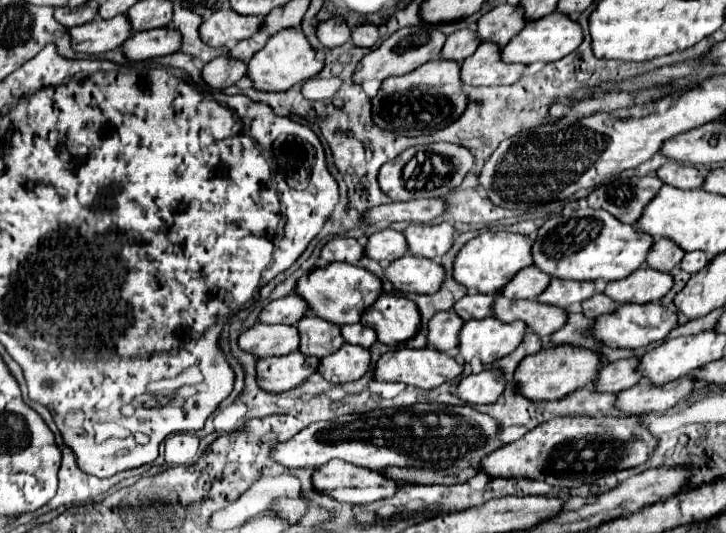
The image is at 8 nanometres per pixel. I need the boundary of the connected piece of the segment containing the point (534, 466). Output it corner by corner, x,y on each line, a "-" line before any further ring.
556,417
528,431
522,439
496,449
490,457
484,457
480,471
502,479
532,477
554,487
592,483
614,471
640,465
650,457
656,439
640,427
638,419
640,417
606,417
600,423
600,417

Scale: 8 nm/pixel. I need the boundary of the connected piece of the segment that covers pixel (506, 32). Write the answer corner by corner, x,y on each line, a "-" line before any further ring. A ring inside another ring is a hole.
496,5
492,11
482,15
476,23
476,35
480,41
492,41
504,47
524,27
524,13
516,5

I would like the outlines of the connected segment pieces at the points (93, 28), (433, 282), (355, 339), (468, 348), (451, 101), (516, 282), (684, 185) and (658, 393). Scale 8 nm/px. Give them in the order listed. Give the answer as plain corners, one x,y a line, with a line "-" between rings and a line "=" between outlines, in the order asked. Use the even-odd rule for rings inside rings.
118,15
112,19
94,19
90,23
70,27
70,47
76,53
106,53
118,49
130,35
130,21
126,15
=
404,255
384,269
384,277
402,293
436,293
444,279
440,263
=
354,323
354,325
344,325
340,329
342,337
346,343
352,343
352,345
360,345
360,347
370,347
372,343
376,343
376,333
374,329
368,329
360,323
=
496,317
466,321
458,333
460,357
466,363
478,357
484,365
490,365
512,353
520,345
524,333
526,325
522,321
502,323
=
434,59
402,77
386,79
372,99
372,121
390,133
428,135
456,121
464,109
466,95
462,93
460,65
456,61
=
534,265
518,271
502,289
502,295
508,299
536,299
550,283
550,275
538,271
=
668,161
664,163
658,171
656,177
662,179
662,183
678,187
678,189
698,189
704,183
704,175
692,167
692,165
682,165
678,161
=
686,375
682,379
670,381
662,387
646,385
644,381
620,391
616,397
616,409
624,415
644,415
644,413
658,413
672,409
678,401
686,399
690,391
694,389
692,375

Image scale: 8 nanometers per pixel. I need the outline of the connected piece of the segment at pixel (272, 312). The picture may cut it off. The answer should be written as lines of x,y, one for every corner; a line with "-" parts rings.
288,295
276,301
270,301
262,311
258,321
266,323
266,325
274,325
274,323
284,323
284,325
296,325
304,315
306,315
308,307
306,301
302,301
302,297
298,295

